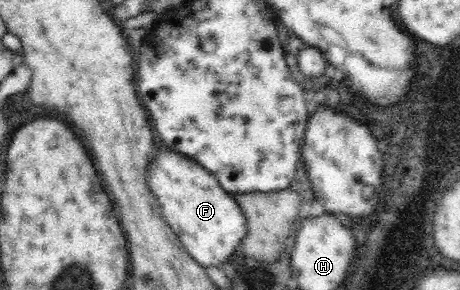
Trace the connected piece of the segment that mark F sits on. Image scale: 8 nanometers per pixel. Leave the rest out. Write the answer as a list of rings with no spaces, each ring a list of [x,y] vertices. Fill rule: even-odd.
[[[165,146],[155,150],[154,160],[150,162],[146,175],[149,178],[148,185],[162,207],[164,219],[180,238],[187,252],[202,267],[212,265],[212,267],[220,268],[232,254],[240,250],[242,240],[248,233],[246,216],[242,213],[238,202],[219,184],[212,173],[200,166],[194,159]]]

